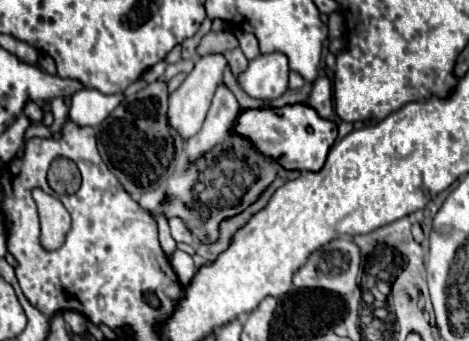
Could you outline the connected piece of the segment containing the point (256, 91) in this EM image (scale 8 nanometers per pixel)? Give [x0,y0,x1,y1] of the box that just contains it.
[239,52,289,100]

